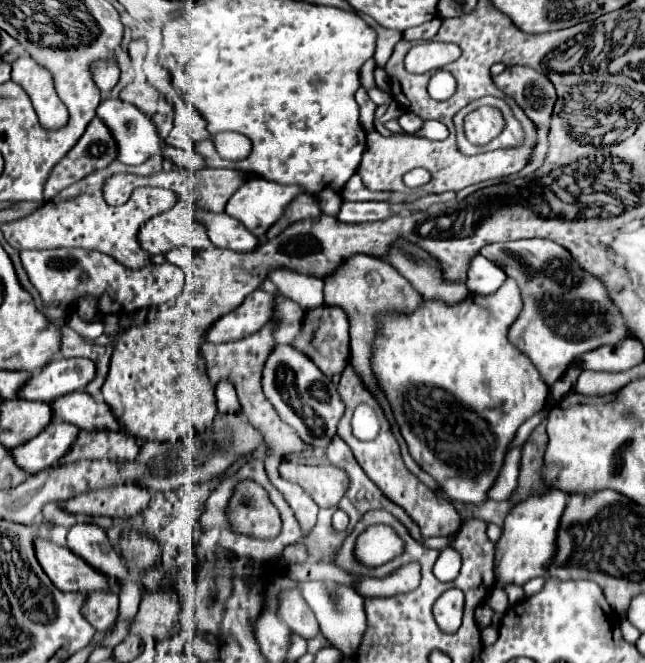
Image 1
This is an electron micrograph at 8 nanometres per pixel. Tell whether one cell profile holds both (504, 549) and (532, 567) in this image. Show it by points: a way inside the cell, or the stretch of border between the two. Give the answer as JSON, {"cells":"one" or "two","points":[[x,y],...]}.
{"cells":"one","points":[[532,563]]}

